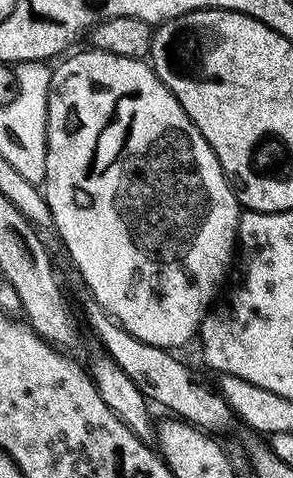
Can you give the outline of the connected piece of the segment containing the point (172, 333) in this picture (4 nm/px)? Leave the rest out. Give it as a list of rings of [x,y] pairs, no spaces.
[[[89,49],[67,54],[62,64],[53,68],[50,76],[50,92],[48,93],[48,109],[46,110],[46,182],[44,194],[46,204],[54,218],[53,230],[58,230],[66,251],[72,262],[78,266],[82,279],[86,282],[85,290],[93,295],[101,307],[109,315],[117,319],[118,324],[130,335],[140,341],[151,343],[157,347],[178,349],[190,338],[199,334],[202,318],[211,310],[215,302],[214,294],[226,275],[226,270],[236,259],[238,242],[238,216],[240,204],[234,195],[228,176],[222,171],[216,153],[204,141],[200,129],[184,113],[180,101],[156,77],[154,68],[149,62],[140,59],[129,59],[113,55],[107,51]]]

